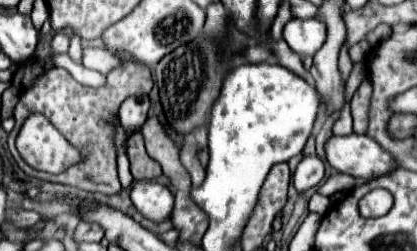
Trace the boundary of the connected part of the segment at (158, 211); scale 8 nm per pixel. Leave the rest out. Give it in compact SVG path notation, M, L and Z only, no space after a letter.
M141 180L133 182L131 186L131 200L137 206L137 210L153 220L155 224L161 224L171 218L173 206L175 206L175 196L173 192L155 180Z

